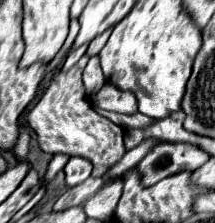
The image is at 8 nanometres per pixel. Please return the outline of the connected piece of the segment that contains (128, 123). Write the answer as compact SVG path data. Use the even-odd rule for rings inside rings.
M97 109L101 115L105 115L107 119L119 123L121 127L129 127L129 129L147 129L151 123L155 123L155 119L141 115L141 113L133 113L133 115L123 115L123 113L113 113L113 111L101 111Z

